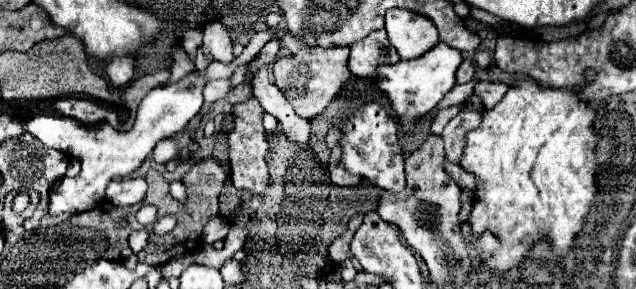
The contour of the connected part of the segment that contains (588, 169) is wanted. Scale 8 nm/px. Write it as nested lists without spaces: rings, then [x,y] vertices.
[[[526,78],[516,82],[506,96],[488,112],[484,112],[484,122],[478,130],[468,134],[468,144],[460,166],[478,176],[478,190],[474,208],[470,214],[470,224],[474,234],[492,230],[502,246],[484,264],[496,272],[506,272],[514,268],[524,256],[530,244],[536,244],[542,236],[550,238],[550,244],[558,254],[568,252],[574,236],[582,230],[584,218],[592,206],[596,194],[596,136],[592,130],[594,110],[586,108],[572,92],[542,88],[536,80]]]

